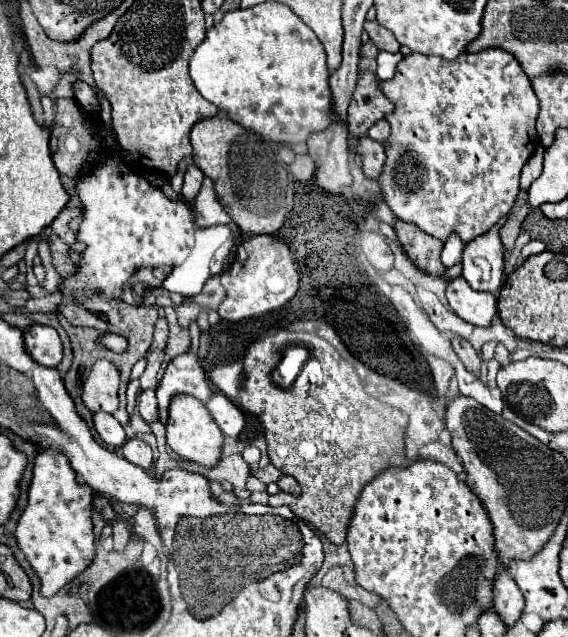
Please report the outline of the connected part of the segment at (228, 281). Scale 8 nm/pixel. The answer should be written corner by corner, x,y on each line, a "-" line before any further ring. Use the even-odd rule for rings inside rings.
257,235
245,241
243,247
247,251
247,259
243,263
235,261
227,271
221,273
221,285
225,287
227,297
219,305
217,313
225,321
243,321
271,313
291,301
299,289
298,266
283,241
271,235

